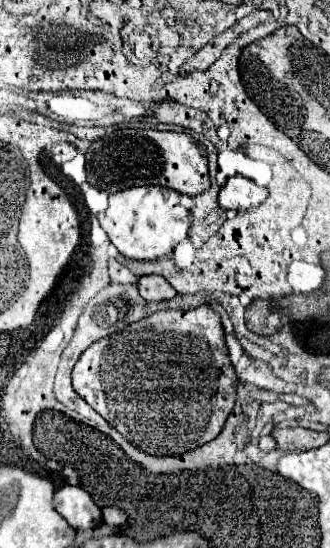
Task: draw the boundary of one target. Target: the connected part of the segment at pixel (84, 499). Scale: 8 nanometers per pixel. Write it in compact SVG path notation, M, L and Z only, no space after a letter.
M81 486L59 488L55 492L53 506L75 530L89 530L101 520L99 506Z

